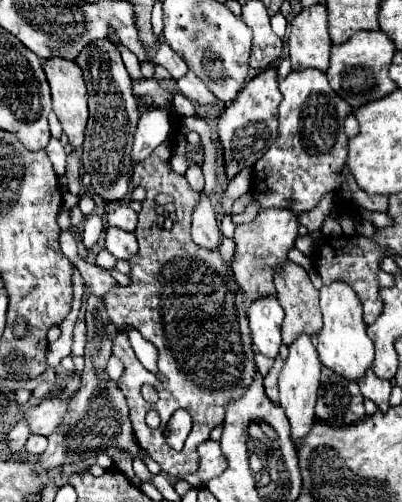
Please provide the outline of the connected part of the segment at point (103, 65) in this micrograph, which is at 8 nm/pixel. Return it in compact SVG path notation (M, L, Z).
M111 40L91 42L85 46L85 50L81 50L75 62L81 66L89 90L89 122L85 130L81 164L91 176L95 194L99 194L103 200L123 200L133 172L129 152L139 120L137 98L131 92L131 78L125 70L119 48Z

